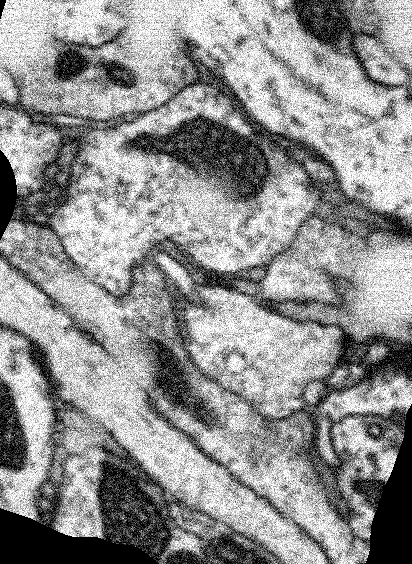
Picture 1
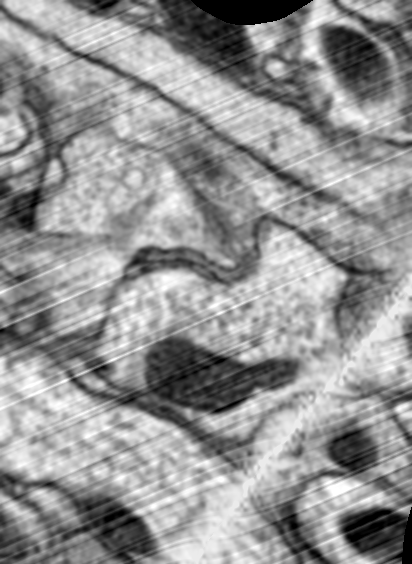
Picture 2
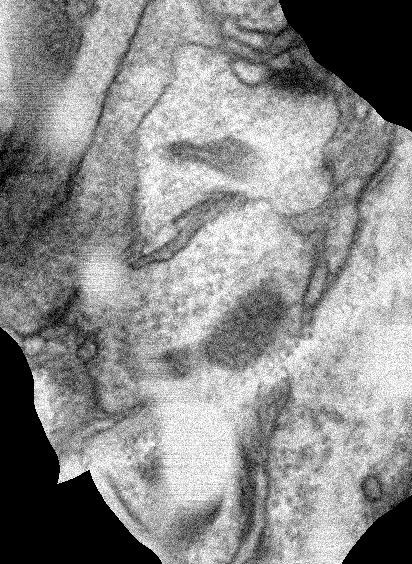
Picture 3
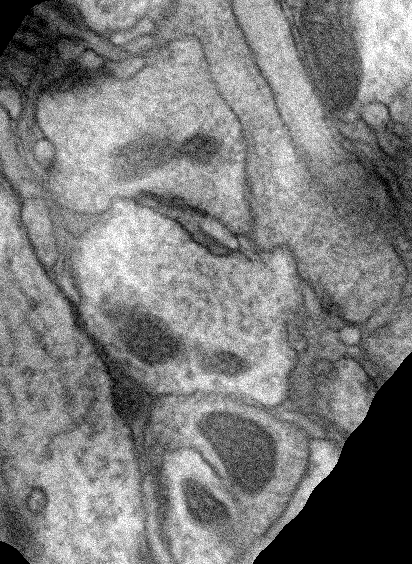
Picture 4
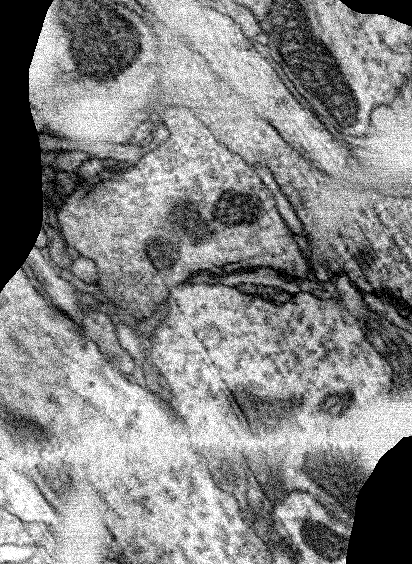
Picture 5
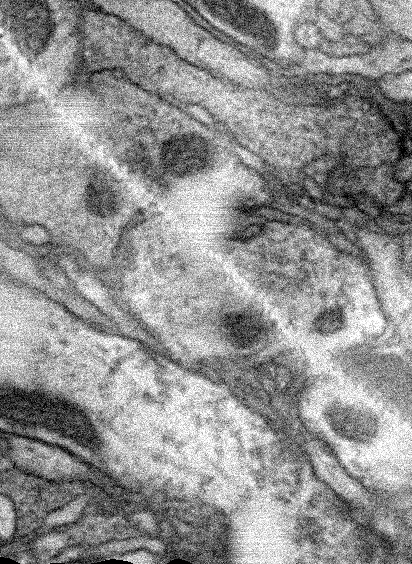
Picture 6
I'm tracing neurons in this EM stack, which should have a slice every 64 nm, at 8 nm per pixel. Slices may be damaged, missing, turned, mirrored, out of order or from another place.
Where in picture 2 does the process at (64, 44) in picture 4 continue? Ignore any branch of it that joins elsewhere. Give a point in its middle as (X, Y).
(0, 208)

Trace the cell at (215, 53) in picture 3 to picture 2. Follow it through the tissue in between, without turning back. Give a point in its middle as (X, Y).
(116, 199)

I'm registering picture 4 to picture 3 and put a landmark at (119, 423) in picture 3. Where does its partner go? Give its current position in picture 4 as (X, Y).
(268, 414)

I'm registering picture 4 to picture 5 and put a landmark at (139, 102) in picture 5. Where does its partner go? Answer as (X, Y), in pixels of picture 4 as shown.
(154, 16)

